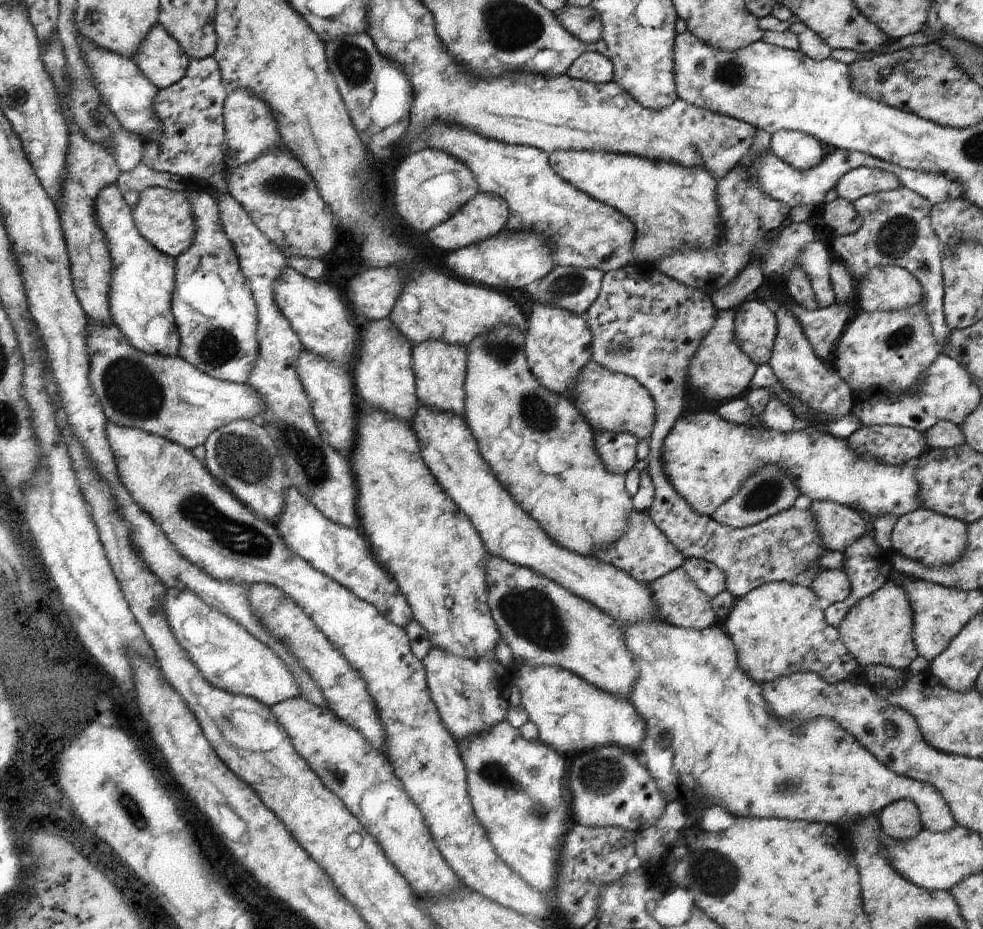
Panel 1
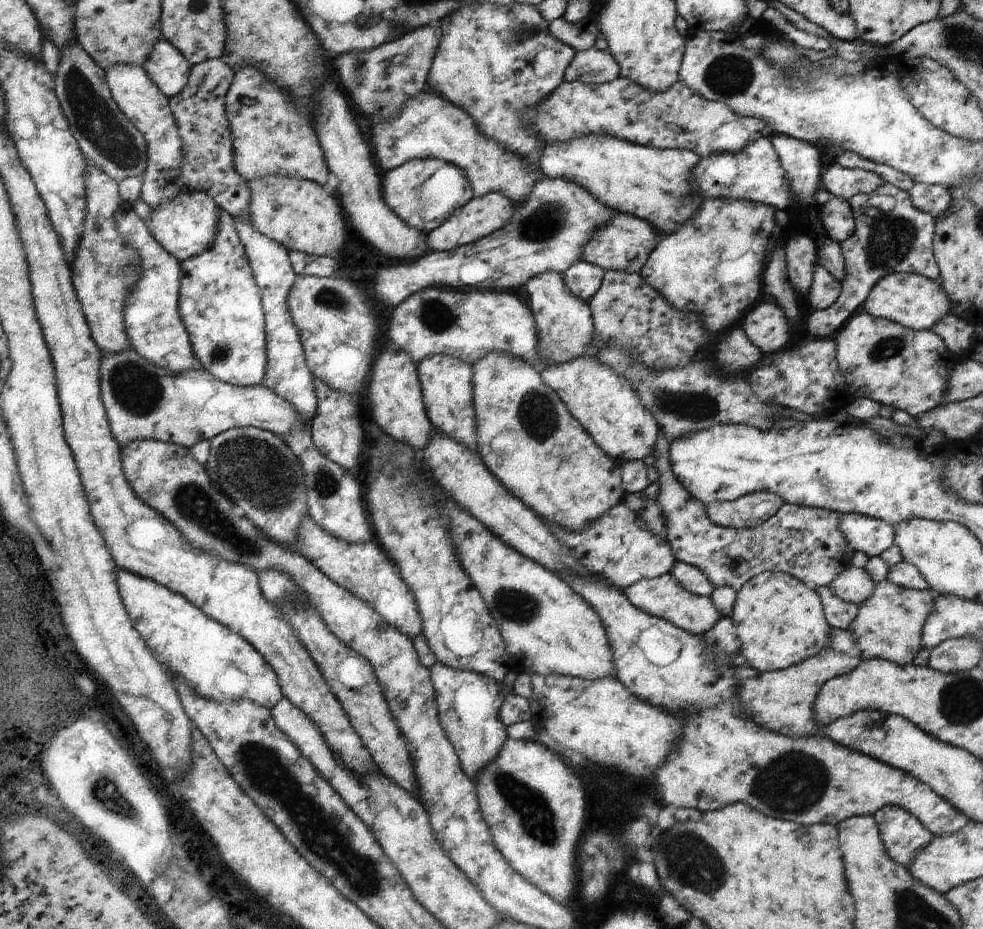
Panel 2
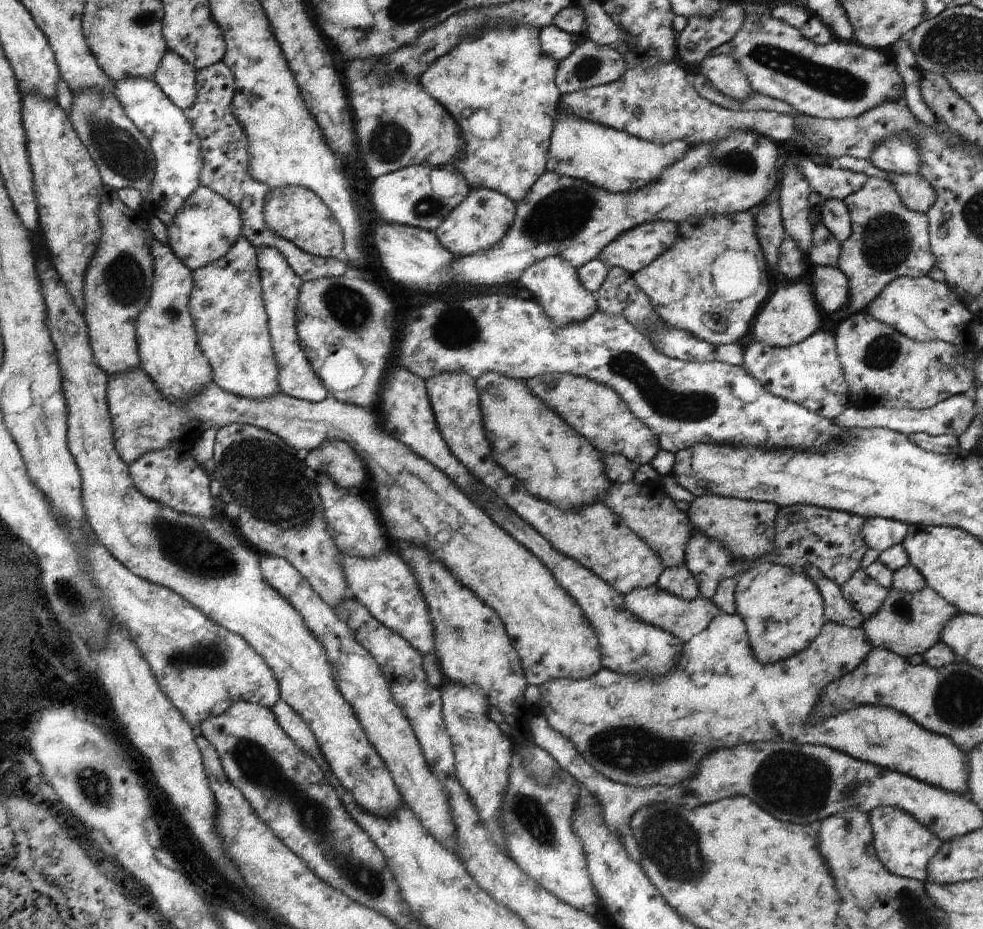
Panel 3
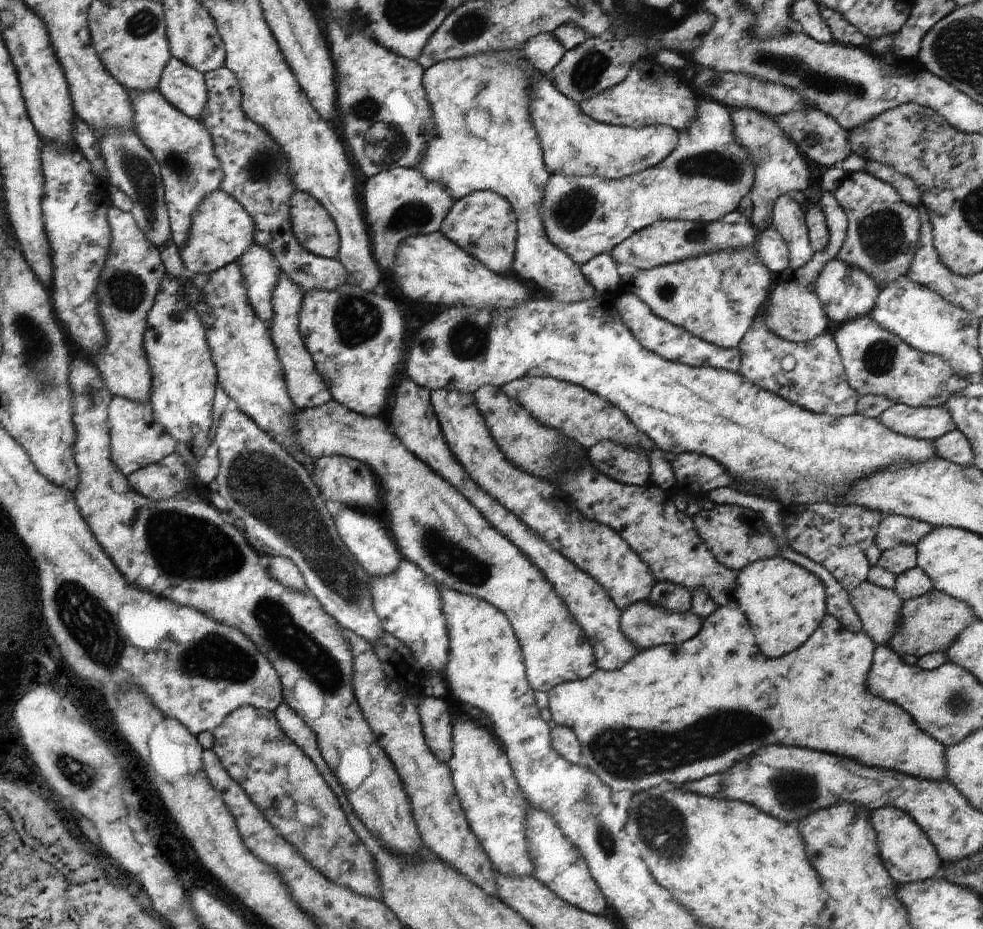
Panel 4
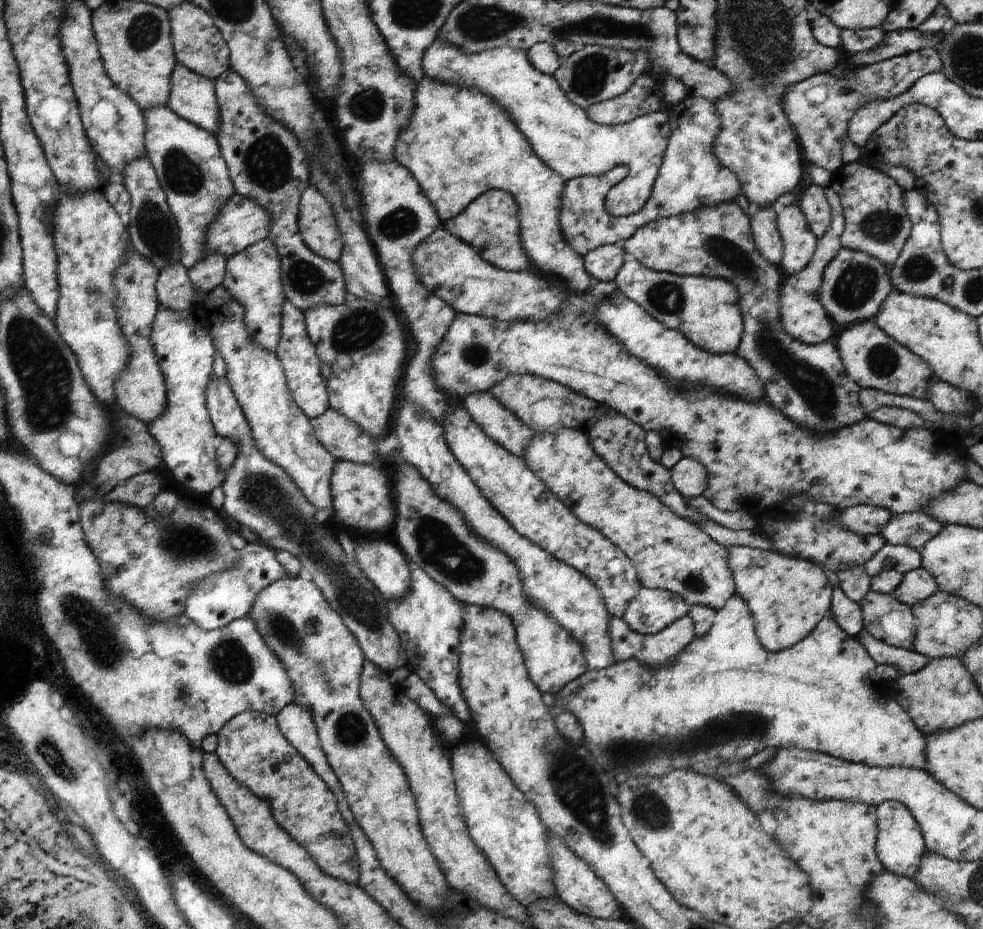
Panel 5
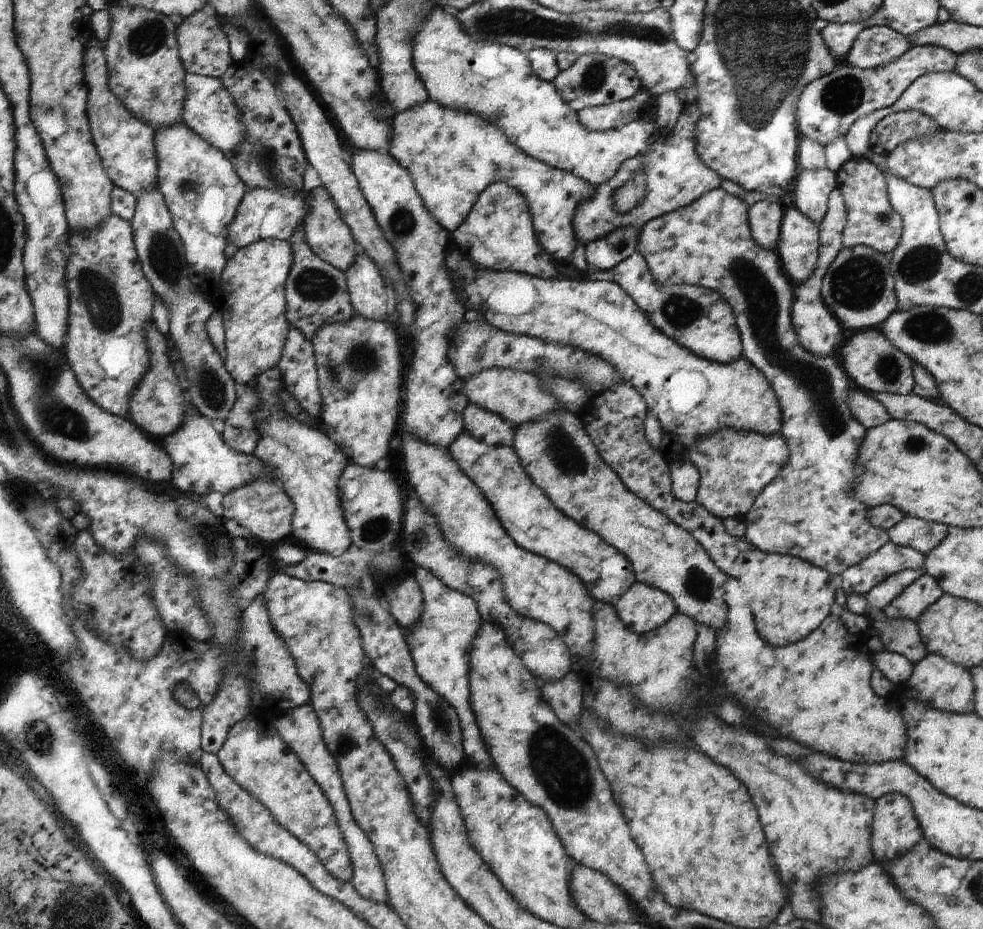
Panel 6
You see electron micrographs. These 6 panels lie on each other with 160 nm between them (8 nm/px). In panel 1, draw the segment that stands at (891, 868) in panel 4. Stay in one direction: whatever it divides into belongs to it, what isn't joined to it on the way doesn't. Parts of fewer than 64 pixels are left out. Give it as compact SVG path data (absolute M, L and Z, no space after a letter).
M907 800L885 806L875 817L883 834L897 842L916 838L919 830L923 830L915 804Z

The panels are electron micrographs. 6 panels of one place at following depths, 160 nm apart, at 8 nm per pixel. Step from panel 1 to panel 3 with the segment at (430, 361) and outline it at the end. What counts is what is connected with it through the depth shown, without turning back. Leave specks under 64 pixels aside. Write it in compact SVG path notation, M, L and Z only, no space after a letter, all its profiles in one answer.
M433 373L424 380L427 398L434 414L434 419L443 442L451 451L451 454L468 470L477 481L493 491L519 518L522 518L531 528L537 531L555 551L575 559L587 570L603 579L613 590L620 592L623 596L630 590L656 584L659 573L663 566L659 557L636 537L636 534L625 526L619 517L606 508L603 503L595 503L584 506L574 511L562 511L559 507L545 502L543 499L531 496L523 484L508 475L494 460L490 452L490 444L486 441L483 430L482 416L479 410L478 394L475 390L474 380L465 373Z

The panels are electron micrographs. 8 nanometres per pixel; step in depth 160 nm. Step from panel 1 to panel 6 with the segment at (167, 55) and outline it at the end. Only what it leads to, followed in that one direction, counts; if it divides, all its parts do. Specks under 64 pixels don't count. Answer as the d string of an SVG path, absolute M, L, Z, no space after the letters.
M186 72L183 75L183 84L185 94L182 100L180 122L225 156L229 158L234 156L237 146L244 140L244 126L238 118L239 111L235 108L230 92L225 90L218 78L202 77L193 73Z

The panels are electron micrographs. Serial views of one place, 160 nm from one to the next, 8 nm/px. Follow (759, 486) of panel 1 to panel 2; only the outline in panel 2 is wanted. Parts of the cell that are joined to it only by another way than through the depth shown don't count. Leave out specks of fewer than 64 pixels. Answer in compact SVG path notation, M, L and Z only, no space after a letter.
M751 492L733 501L703 505L703 512L715 526L741 530L763 524L779 510L781 504L781 498L775 494Z

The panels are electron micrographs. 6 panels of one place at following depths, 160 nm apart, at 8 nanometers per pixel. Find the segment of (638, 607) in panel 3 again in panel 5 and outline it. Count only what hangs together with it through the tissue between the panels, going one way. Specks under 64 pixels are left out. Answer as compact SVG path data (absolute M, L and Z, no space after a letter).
M688 615L675 619L663 630L650 635L637 634L635 631L632 631L621 617L615 618L610 616L608 620L608 637L610 638L614 662L618 663L619 661L633 659L653 670L658 666L669 665L672 658L678 655L695 636L692 620Z

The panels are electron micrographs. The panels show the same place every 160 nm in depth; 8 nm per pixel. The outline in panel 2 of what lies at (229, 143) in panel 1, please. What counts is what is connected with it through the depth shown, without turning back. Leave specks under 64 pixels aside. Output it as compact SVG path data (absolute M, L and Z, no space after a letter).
M239 66L224 98L223 109L231 132L233 168L243 181L281 176L325 185L329 170L310 118L305 118L303 110L291 102L291 94L280 90L265 72L259 72L255 66Z

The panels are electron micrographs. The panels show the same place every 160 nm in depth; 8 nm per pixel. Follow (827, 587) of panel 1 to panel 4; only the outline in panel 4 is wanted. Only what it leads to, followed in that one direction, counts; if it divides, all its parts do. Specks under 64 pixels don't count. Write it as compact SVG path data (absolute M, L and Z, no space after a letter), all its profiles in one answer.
M867 579L848 592L850 605L862 624L862 631L875 645L887 644L898 625L902 600L892 589L881 588Z

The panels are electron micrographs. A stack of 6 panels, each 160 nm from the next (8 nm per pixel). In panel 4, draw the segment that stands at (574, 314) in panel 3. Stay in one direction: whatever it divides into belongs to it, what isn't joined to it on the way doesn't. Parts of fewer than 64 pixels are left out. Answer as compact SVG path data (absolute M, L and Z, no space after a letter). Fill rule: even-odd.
M523 46L493 53L479 53L472 57L445 59L427 67L422 72L422 87L425 91L434 122L435 133L420 155L417 169L428 181L439 183L454 200L459 200L473 191L488 190L507 200L516 216L516 238L511 262L513 272L522 282L533 284L558 303L576 303L595 296L596 290L585 280L580 266L562 250L553 246L544 235L539 207L542 188L550 174L542 161L542 148L528 113L528 91L532 77L539 72L524 57ZM471 110L487 110L491 124L481 138L467 130L467 114Z

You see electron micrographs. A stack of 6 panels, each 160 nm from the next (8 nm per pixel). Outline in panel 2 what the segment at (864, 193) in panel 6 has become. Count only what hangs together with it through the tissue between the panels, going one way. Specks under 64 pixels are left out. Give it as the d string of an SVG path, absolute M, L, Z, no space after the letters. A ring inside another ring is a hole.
M881 182L879 187L869 194L854 195L846 202L851 208L854 230L851 237L840 244L844 261L840 294L828 308L814 310L802 318L801 333L808 337L832 337L849 317L861 309L875 282L879 282L887 274L917 274L928 280L939 281L939 270L932 254L931 242L934 219L921 209L911 206L906 191ZM875 195L891 196L895 204L888 212L874 212L867 216L864 210L865 203Z

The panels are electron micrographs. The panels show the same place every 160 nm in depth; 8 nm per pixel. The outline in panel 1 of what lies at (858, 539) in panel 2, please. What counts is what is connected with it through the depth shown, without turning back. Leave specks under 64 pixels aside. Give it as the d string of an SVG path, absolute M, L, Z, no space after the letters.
M823 500L811 502L807 510L811 510L815 524L819 526L819 540L823 548L831 552L842 552L857 538L872 534L872 522L867 522L849 506Z

